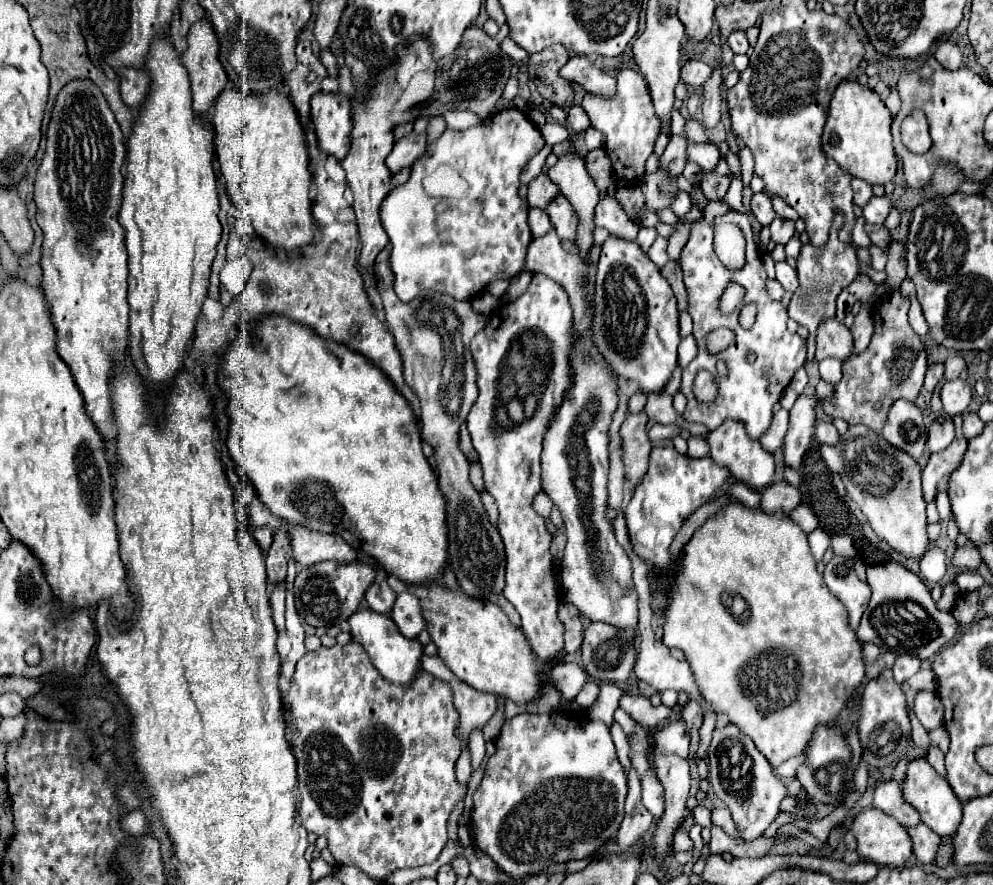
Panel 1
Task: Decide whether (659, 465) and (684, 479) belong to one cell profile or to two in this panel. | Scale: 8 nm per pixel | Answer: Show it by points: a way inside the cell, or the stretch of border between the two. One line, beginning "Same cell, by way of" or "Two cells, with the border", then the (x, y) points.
Same cell, by way of (680, 490)

